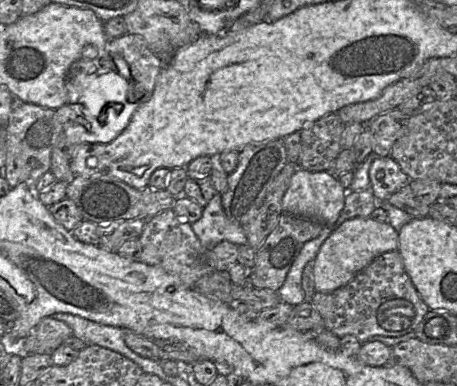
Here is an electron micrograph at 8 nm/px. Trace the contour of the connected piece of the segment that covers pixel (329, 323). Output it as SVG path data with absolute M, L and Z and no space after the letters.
M397 250L376 257L346 285L328 293L316 292L311 303L321 315L325 329L339 338L353 335L361 343L370 341L376 335L397 337L412 332L429 310L406 273Z

